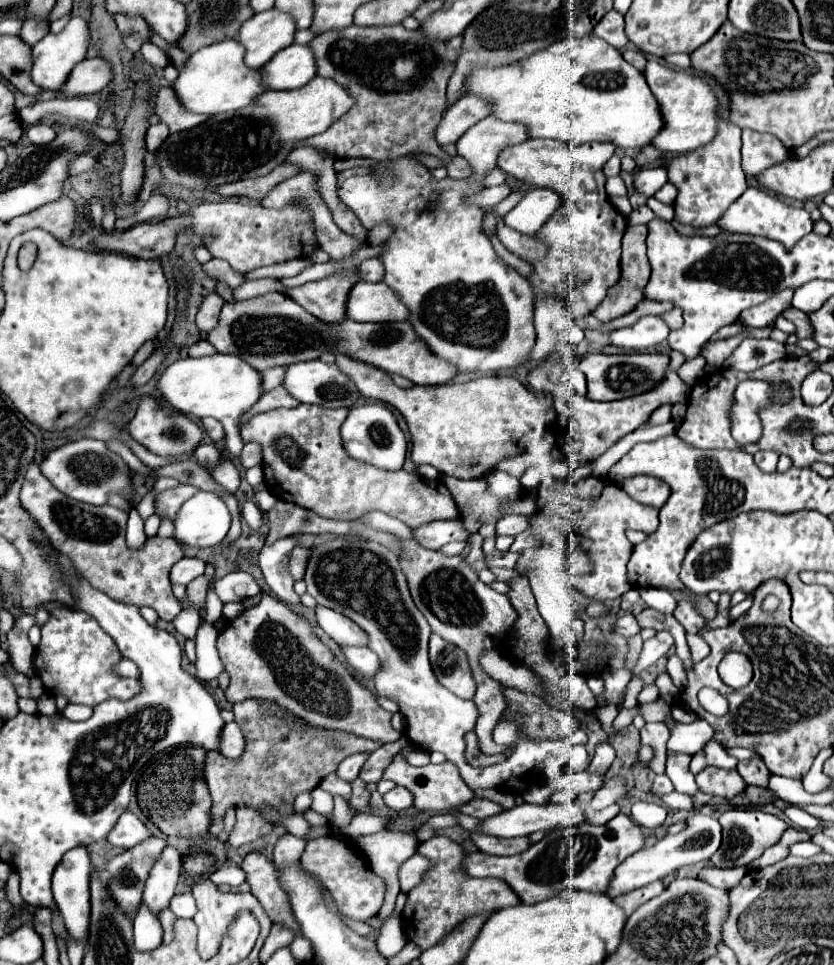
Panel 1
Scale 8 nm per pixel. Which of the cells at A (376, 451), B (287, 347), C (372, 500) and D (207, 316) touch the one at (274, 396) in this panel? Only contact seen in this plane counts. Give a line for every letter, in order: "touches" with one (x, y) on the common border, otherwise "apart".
A: apart
B: apart
C: touches (269, 410)
D: apart

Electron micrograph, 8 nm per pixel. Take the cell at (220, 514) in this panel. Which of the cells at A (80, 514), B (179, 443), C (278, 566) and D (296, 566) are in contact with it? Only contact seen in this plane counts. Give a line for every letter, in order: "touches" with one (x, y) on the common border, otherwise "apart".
A: touches (178, 542)
B: apart
C: apart
D: apart

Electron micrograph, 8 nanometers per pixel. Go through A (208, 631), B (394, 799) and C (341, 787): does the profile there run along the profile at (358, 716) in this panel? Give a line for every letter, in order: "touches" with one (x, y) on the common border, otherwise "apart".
A: touches (218, 653)
B: apart
C: apart

